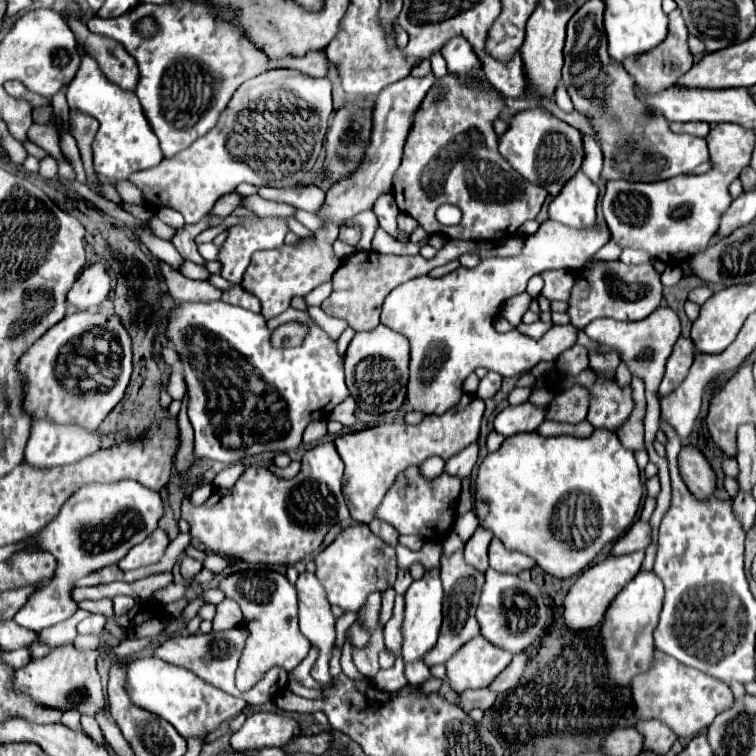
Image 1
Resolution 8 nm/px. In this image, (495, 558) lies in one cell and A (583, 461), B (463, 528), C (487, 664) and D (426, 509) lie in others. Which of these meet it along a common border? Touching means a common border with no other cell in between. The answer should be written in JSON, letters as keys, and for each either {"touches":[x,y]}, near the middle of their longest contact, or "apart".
{"A":{"touches":[516,550]},"B":"apart","C":"apart","D":"apart"}

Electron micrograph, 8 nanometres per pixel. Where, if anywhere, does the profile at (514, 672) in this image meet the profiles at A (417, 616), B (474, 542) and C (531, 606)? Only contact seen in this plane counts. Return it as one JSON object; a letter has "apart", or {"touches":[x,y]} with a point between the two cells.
{"A":"apart","B":"apart","C":{"touches":[520,651]}}

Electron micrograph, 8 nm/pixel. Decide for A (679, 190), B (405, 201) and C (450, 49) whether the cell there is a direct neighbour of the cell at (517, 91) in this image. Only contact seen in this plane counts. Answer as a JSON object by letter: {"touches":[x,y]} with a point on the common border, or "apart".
{"A":"apart","B":{"touches":[499,92]},"C":{"touches":[480,63]}}

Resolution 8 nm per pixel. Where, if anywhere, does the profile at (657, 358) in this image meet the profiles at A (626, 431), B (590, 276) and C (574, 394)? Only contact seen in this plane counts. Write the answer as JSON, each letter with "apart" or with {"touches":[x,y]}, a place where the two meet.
{"A":{"touches":[646,406]},"B":{"touches":[621,320]},"C":"apart"}

